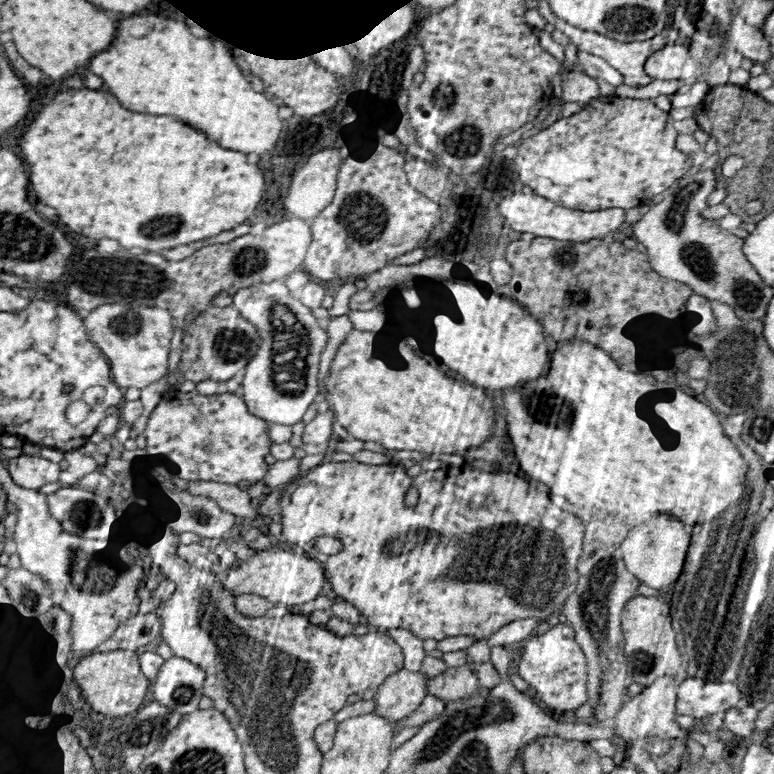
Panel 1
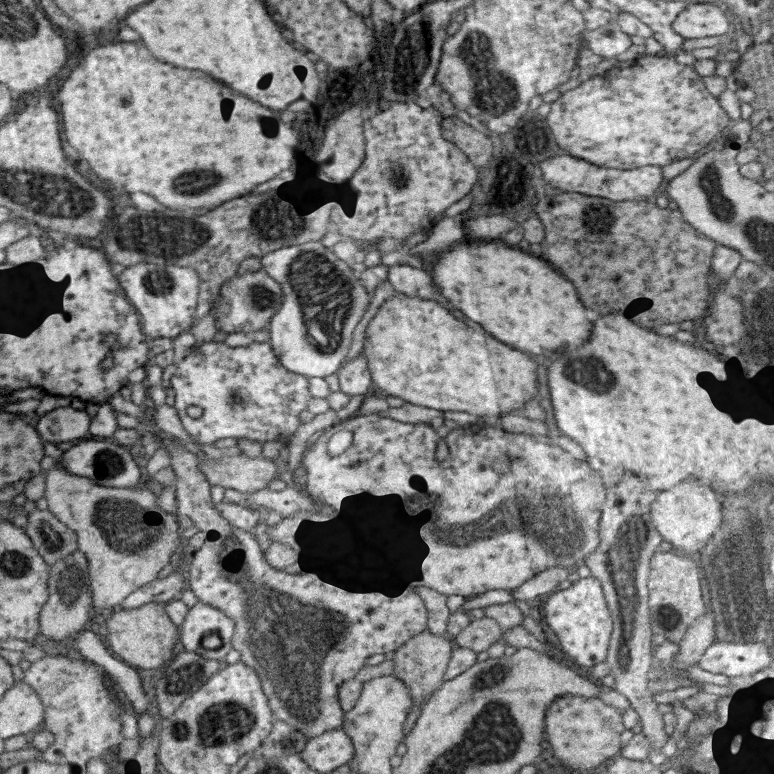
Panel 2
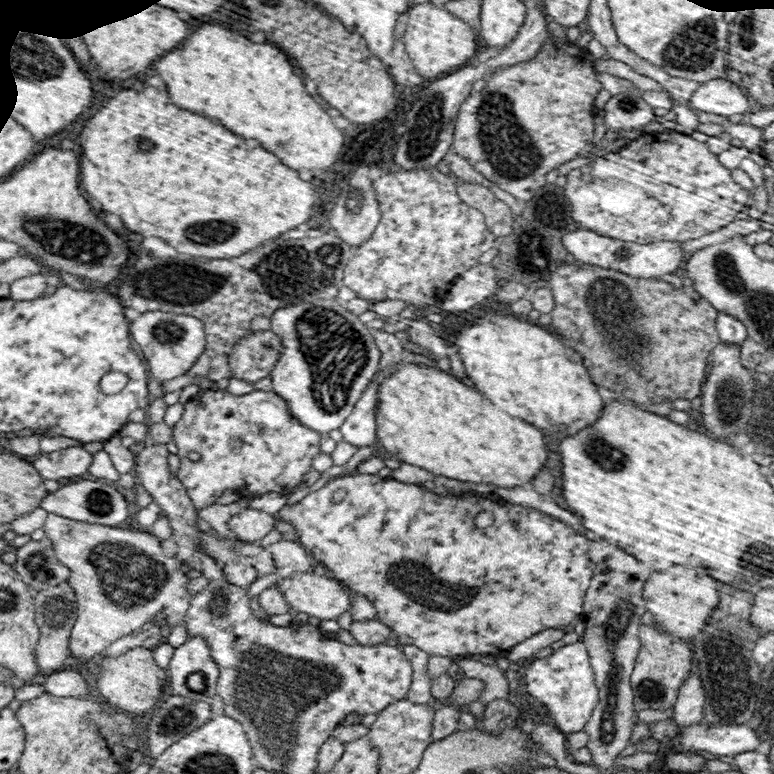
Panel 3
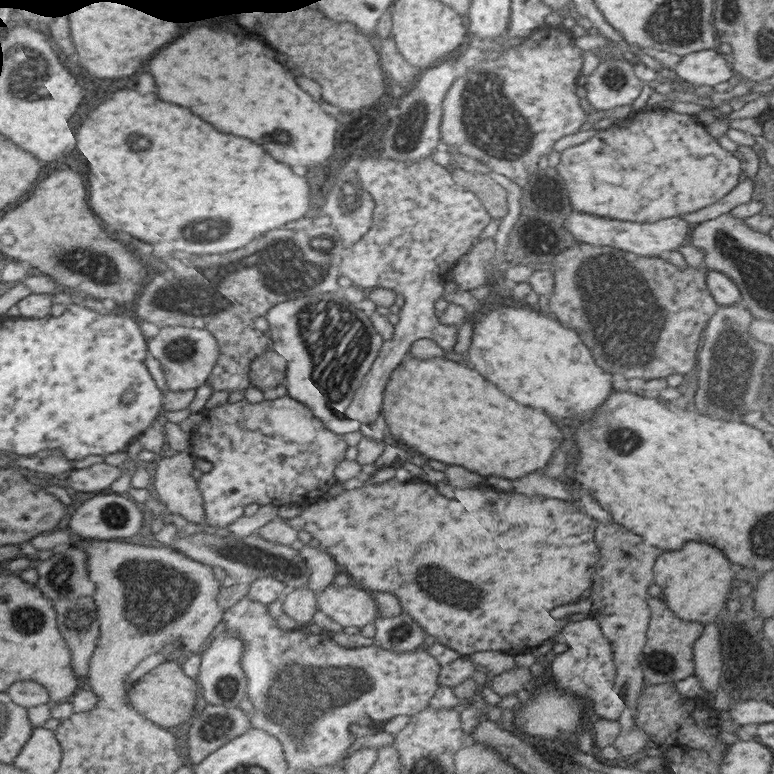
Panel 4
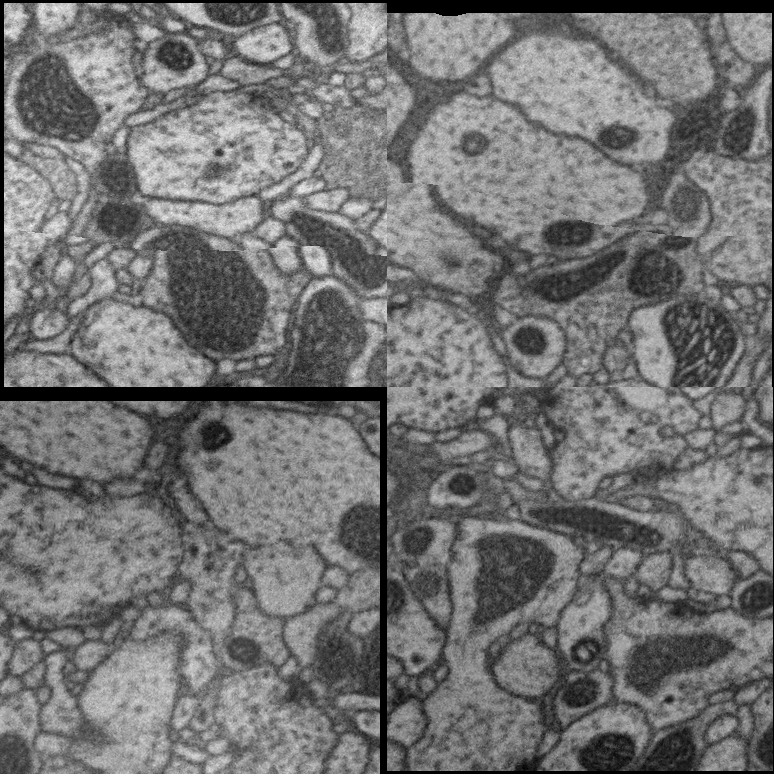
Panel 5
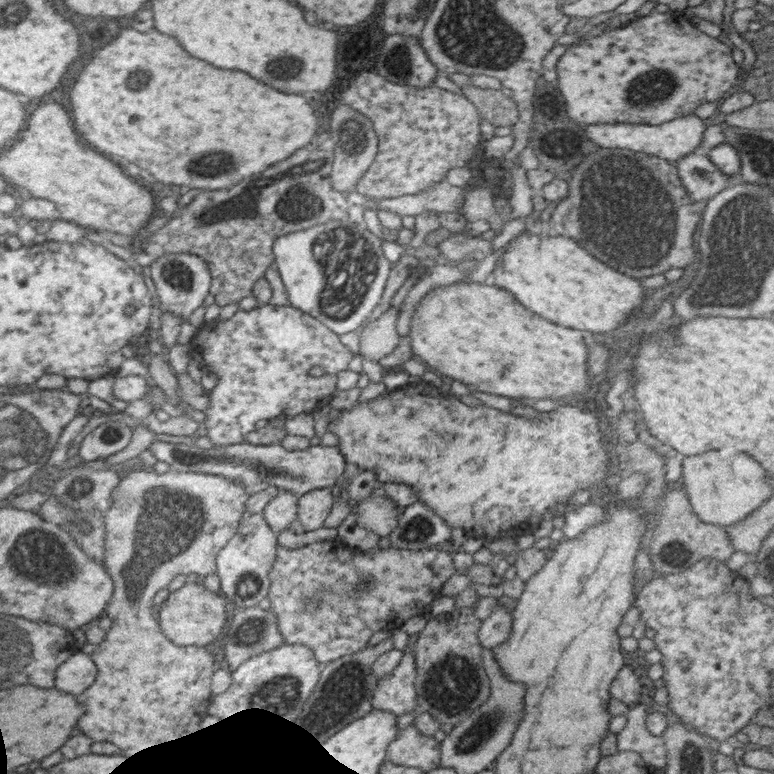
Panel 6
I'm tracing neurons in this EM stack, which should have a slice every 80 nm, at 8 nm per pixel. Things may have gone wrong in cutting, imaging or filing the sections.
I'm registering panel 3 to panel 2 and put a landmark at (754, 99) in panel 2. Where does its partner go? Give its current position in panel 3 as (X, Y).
(770, 179)

